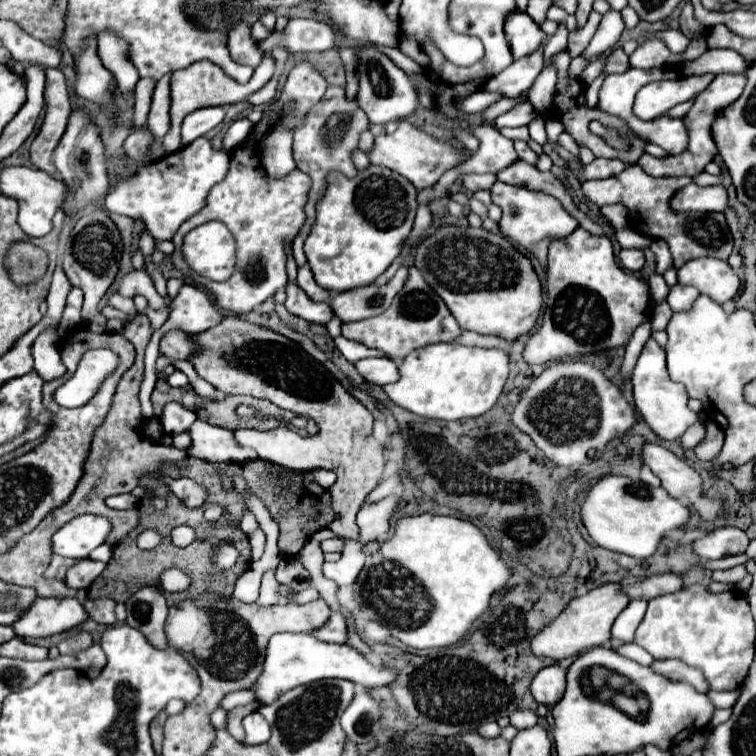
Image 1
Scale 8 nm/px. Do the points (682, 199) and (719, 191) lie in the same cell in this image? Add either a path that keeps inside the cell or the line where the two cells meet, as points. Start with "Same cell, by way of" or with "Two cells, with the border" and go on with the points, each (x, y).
Same cell, by way of (700, 200)

